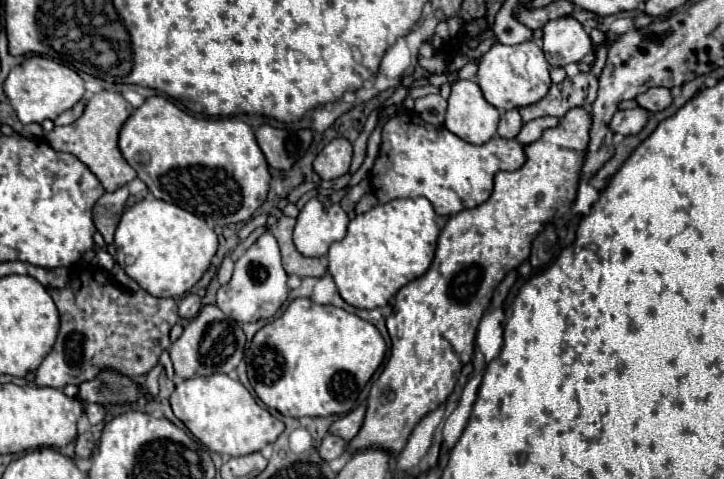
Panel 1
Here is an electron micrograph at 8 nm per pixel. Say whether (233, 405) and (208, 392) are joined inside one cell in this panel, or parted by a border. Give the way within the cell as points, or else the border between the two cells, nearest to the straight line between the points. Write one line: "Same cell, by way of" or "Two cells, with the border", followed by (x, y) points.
Same cell, by way of (221, 397)

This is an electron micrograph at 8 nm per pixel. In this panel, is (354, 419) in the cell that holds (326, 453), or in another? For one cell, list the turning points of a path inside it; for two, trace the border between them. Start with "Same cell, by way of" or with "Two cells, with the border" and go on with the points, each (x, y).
Two cells, with the border (329, 433), (334, 434), (335, 436), (339, 436), (339, 438), (343, 438), (343, 440), (345, 440), (347, 444)

